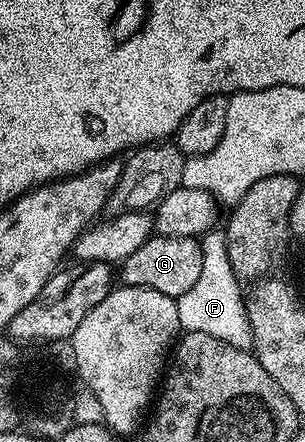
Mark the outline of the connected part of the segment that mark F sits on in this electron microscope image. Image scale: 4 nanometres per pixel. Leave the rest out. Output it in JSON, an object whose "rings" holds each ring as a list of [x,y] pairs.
{"rings":[[[210,231],[200,238],[203,251],[203,272],[191,291],[185,291],[181,297],[176,298],[179,307],[179,323],[182,330],[187,333],[202,333],[215,335],[215,339],[223,339],[223,343],[231,343],[231,347],[249,349],[253,343],[253,336],[249,330],[249,320],[245,314],[245,298],[243,296],[242,282],[238,281],[235,271],[231,267],[231,255],[227,255],[227,239],[224,232]]]}

